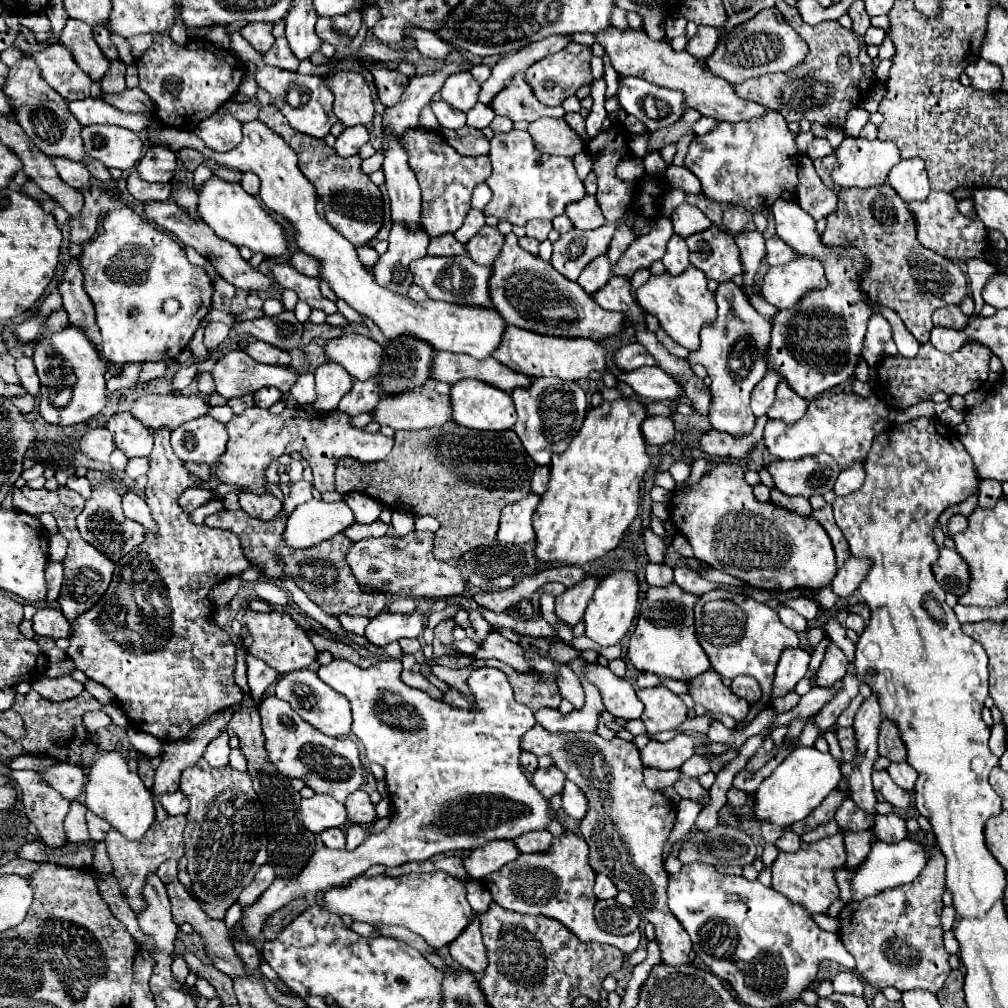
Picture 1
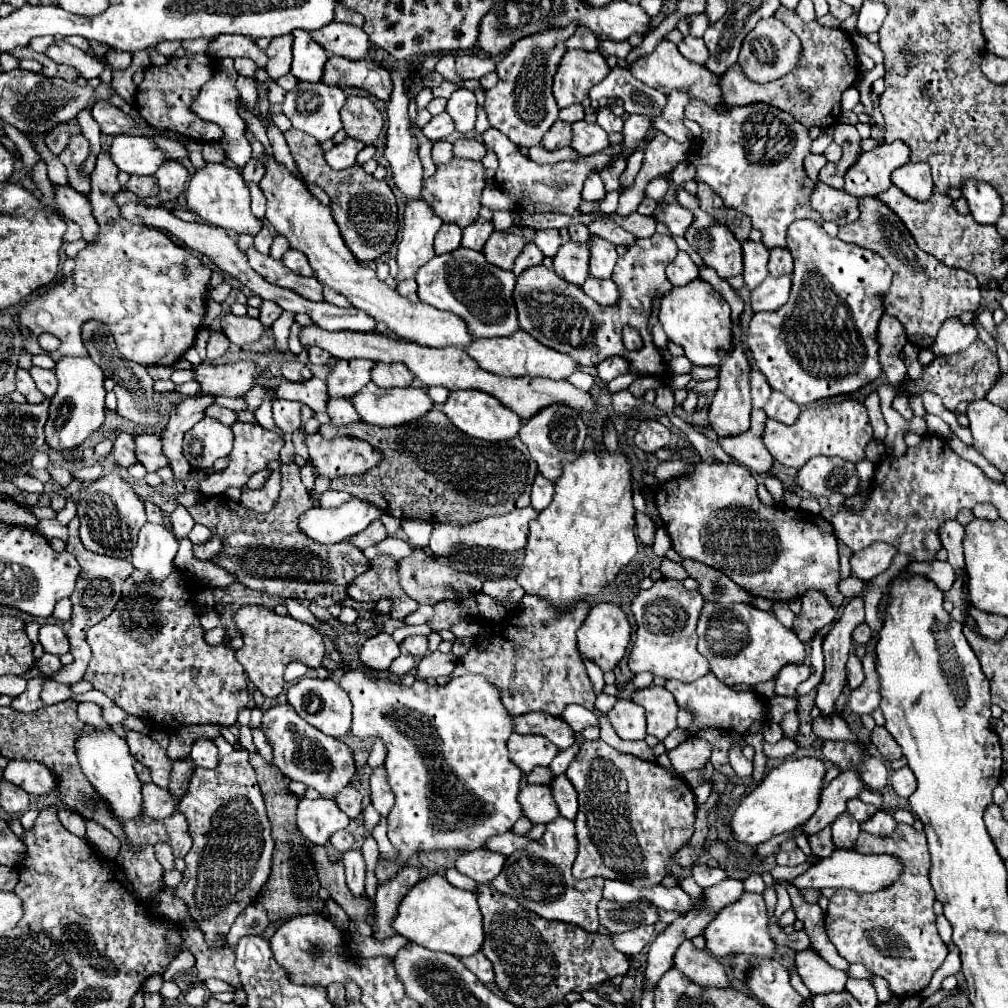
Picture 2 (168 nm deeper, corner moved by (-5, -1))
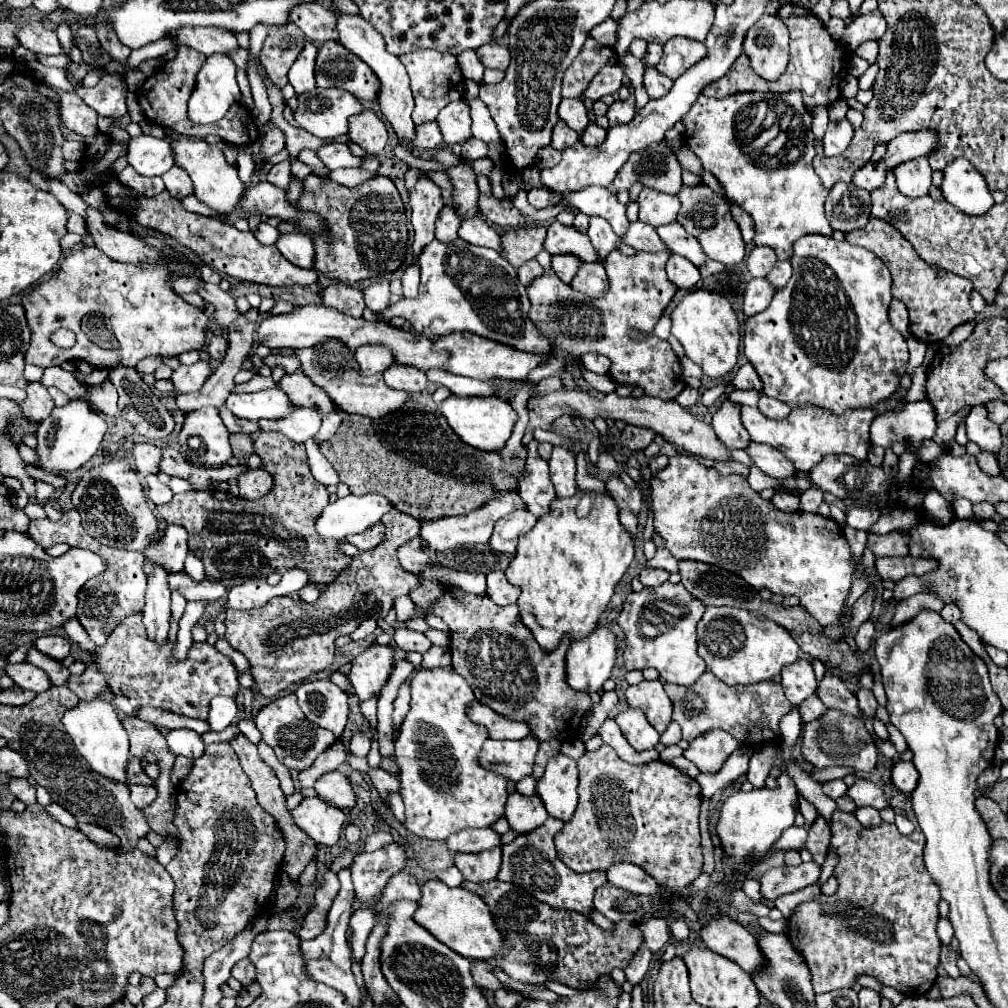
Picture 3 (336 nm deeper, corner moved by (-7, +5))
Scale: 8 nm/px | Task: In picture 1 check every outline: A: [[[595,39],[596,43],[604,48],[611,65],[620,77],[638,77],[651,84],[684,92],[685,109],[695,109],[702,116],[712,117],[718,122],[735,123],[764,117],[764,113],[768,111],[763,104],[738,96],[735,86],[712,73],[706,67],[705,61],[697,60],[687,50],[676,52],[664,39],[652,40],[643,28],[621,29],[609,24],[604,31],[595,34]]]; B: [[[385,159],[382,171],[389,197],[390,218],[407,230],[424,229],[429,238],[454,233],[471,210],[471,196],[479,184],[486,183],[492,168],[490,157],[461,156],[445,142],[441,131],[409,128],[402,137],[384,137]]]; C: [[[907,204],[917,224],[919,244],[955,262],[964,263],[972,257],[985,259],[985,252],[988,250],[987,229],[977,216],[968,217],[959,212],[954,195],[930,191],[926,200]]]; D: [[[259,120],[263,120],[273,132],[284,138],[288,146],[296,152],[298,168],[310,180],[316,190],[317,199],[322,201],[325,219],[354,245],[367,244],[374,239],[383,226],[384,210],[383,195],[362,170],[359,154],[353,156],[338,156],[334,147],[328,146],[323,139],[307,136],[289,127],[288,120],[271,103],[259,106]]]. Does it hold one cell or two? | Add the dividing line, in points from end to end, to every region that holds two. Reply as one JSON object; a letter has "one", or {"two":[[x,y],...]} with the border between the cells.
{"A":"one","B":{"two":[[399,139],[398,141],[407,156],[407,166],[415,175],[420,190],[421,228]]},"C":"one","D":"one"}

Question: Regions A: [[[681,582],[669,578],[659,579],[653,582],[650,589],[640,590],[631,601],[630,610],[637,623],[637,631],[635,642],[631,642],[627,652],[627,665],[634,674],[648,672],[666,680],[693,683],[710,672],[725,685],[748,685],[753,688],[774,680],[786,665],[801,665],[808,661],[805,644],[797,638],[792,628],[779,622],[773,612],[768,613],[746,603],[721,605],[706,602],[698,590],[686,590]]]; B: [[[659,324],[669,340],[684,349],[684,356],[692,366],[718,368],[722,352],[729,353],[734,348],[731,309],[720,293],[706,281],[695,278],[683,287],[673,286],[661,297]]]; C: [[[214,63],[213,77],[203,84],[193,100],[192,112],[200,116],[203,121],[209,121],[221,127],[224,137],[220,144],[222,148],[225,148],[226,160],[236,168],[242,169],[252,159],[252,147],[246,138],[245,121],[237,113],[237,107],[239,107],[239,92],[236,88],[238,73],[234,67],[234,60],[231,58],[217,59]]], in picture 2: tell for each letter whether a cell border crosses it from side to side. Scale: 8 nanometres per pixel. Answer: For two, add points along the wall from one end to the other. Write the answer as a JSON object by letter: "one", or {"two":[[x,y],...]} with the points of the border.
{"A":{"two":[[706,602],[702,605],[695,627],[697,635],[696,650],[708,662],[710,671]]},"B":"one","C":"one"}

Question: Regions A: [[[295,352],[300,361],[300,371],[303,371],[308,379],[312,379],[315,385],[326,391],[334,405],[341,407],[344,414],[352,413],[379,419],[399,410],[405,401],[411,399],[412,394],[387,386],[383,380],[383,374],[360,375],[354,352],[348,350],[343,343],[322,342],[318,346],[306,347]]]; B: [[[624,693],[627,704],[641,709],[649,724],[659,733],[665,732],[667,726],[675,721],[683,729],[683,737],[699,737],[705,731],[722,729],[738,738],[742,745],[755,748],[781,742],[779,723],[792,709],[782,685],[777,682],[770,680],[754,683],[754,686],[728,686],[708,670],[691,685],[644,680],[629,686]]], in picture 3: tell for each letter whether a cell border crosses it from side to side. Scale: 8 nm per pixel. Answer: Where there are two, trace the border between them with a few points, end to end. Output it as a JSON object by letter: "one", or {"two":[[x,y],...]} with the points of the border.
{"A":"one","B":{"two":[[664,682],[664,691],[672,702],[672,720]]}}

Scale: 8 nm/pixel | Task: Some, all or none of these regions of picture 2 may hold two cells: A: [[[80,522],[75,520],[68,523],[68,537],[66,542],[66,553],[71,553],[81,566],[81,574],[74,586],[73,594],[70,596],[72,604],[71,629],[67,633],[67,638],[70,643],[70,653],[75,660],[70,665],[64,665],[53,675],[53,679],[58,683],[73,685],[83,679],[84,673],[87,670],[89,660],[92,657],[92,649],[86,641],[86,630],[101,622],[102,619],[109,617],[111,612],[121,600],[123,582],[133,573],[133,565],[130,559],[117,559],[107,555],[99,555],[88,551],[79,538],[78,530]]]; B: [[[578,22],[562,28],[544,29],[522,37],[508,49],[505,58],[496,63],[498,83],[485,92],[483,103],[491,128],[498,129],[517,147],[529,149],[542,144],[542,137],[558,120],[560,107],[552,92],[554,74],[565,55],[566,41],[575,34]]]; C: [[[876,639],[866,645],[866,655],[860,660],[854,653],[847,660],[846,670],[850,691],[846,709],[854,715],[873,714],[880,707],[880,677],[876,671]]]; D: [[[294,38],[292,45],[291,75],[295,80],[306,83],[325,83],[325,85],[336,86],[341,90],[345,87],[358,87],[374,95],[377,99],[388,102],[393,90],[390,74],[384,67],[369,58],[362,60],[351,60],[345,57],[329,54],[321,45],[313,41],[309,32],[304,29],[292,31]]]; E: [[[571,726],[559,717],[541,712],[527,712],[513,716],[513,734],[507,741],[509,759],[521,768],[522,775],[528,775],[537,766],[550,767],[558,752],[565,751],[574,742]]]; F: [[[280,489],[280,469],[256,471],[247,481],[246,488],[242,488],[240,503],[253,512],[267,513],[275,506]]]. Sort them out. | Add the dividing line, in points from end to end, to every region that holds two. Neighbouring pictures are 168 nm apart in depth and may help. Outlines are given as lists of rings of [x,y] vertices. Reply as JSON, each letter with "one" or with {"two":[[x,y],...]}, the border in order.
{"A":"one","B":"one","C":{"two":[[862,660],[864,678],[856,688],[850,690]]},"D":{"two":[[329,54],[322,68],[320,81]]},"E":{"two":[[513,733],[544,736],[558,751]]},"F":{"two":[[272,472],[259,488],[246,488]]}}

